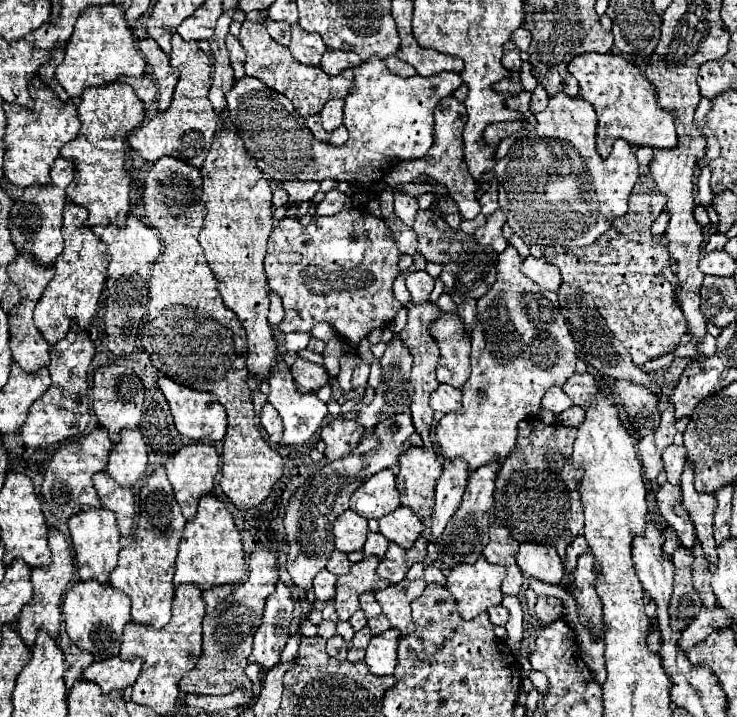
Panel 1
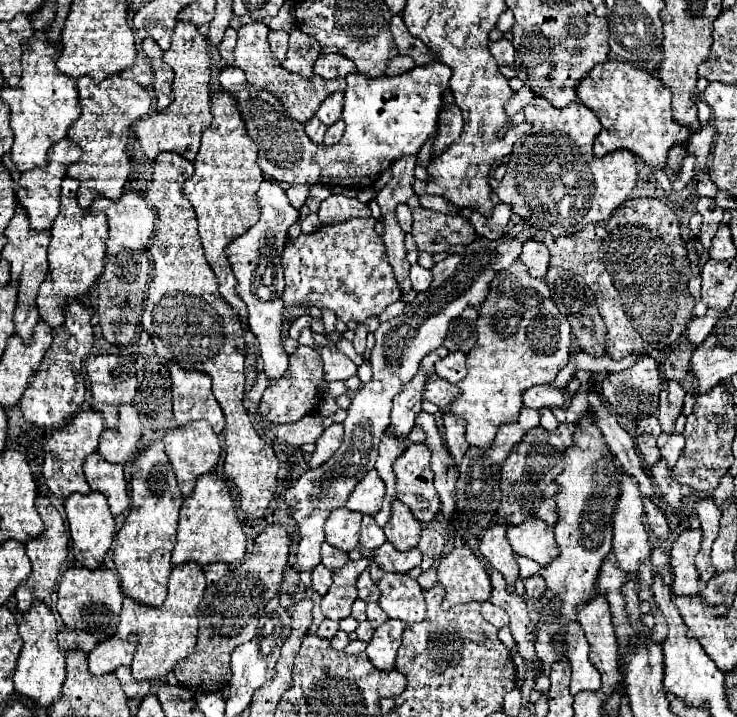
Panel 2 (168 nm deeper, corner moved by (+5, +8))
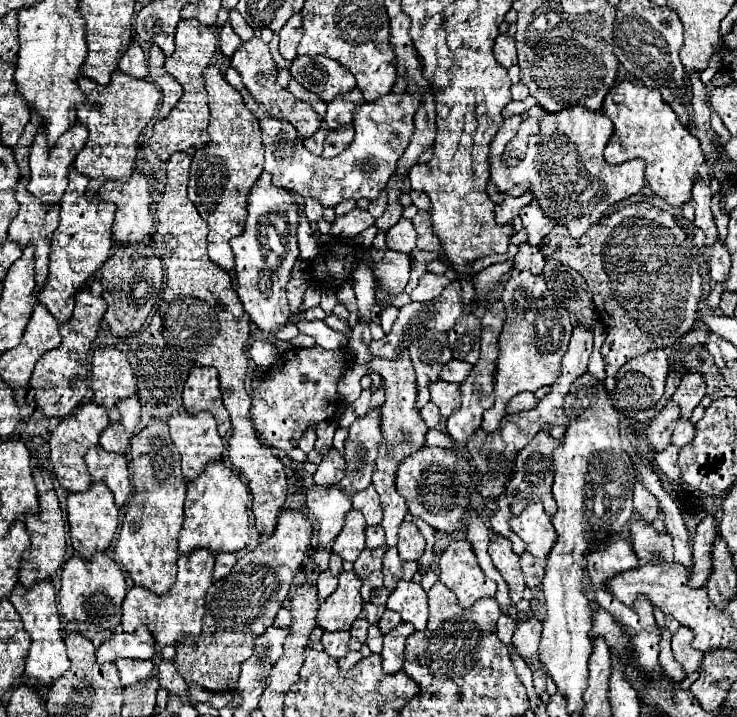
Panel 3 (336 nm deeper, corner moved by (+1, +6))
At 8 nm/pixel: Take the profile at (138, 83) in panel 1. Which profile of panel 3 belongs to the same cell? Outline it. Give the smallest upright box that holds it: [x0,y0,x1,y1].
[119,42,147,78]

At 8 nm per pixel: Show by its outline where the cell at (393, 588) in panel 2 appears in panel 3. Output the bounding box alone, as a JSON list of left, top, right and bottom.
[387,580,427,630]

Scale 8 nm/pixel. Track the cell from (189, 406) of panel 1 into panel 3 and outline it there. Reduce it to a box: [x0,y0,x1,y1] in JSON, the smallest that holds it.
[183,366,231,436]

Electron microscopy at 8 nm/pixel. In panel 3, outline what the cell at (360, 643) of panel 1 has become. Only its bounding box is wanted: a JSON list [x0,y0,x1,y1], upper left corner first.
[367,626,383,652]

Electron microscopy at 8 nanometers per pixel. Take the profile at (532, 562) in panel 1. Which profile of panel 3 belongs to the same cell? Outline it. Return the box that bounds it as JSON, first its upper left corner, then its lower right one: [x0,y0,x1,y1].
[509,502,557,558]

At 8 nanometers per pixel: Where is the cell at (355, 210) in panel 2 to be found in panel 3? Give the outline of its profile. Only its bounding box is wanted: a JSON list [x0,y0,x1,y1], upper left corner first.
[331,208,375,236]

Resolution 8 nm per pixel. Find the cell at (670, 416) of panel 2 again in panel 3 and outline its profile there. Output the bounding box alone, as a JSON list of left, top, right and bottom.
[671,374,705,420]

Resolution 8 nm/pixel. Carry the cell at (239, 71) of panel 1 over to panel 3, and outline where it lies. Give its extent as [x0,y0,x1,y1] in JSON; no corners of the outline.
[219,22,241,58]

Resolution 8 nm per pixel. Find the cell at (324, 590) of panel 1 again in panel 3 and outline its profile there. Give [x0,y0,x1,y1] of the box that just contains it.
[317,570,337,602]

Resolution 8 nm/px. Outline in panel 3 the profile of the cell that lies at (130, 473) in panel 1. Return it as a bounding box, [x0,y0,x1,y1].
[101,396,141,454]

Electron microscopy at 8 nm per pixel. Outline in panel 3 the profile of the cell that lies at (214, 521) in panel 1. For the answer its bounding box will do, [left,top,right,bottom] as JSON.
[179,462,249,556]

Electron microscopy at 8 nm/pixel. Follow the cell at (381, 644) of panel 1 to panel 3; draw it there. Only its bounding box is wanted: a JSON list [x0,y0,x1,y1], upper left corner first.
[381,622,413,674]

